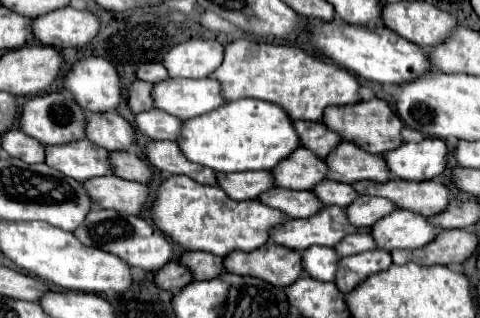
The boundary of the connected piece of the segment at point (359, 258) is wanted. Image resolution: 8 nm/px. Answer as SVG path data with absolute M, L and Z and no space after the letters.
M371 250L355 256L347 256L339 262L339 272L337 272L337 288L343 294L353 292L367 276L373 276L377 272L387 270L393 264L391 254L387 250Z

